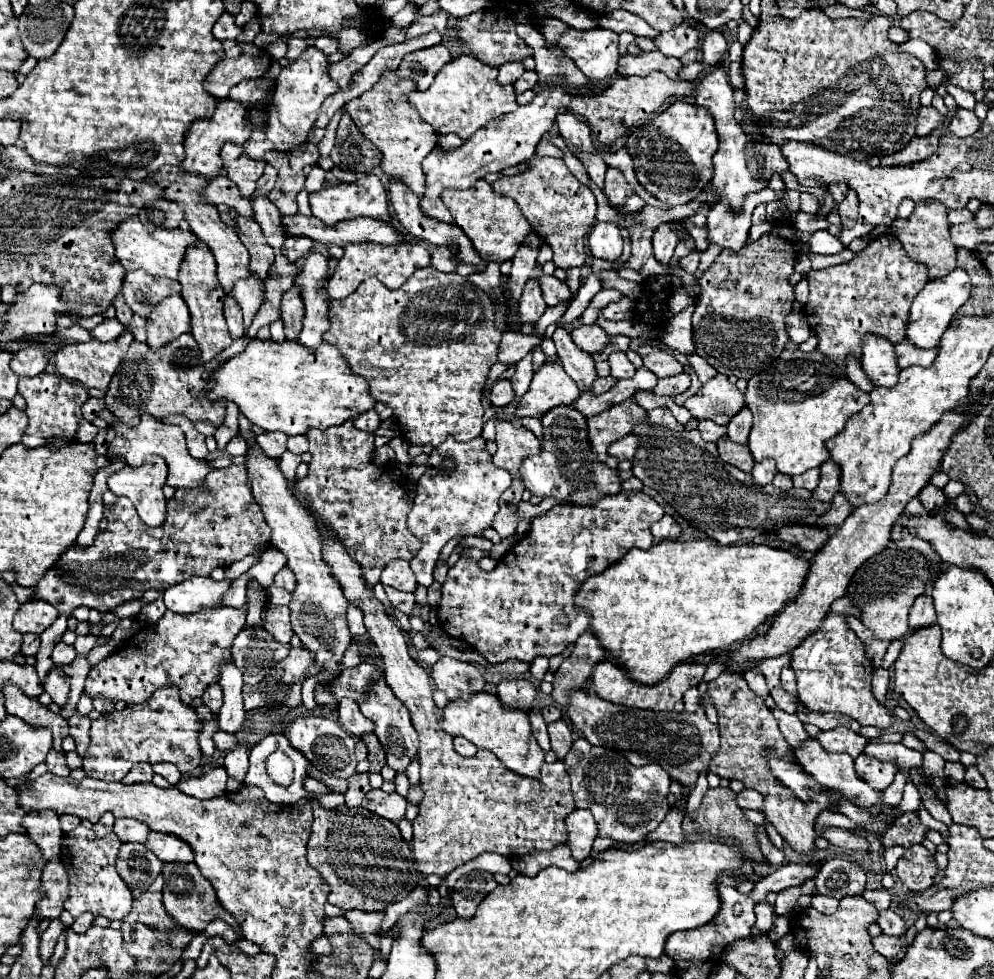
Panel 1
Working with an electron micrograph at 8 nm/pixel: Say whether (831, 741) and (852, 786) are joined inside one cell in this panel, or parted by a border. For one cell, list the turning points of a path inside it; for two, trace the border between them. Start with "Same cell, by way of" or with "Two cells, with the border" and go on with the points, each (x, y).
Two cells, with the border (816, 738), (820, 742), (820, 745), (822, 745), (822, 747), (826, 749), (826, 751), (830, 751), (830, 753), (847, 753), (854, 760)

